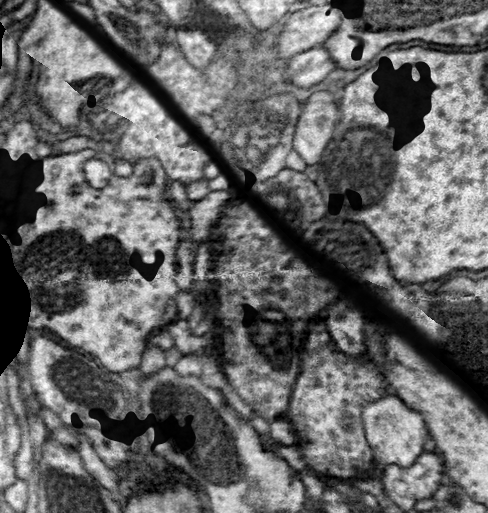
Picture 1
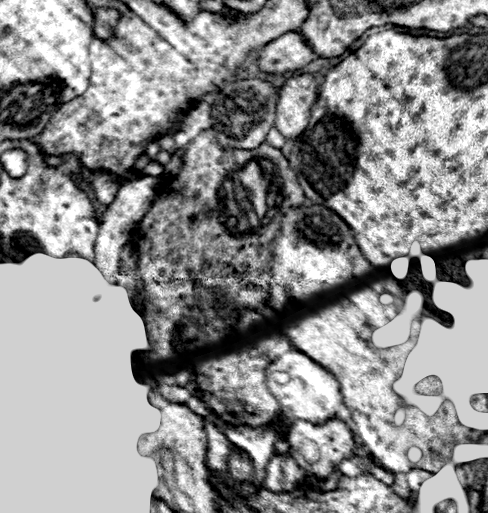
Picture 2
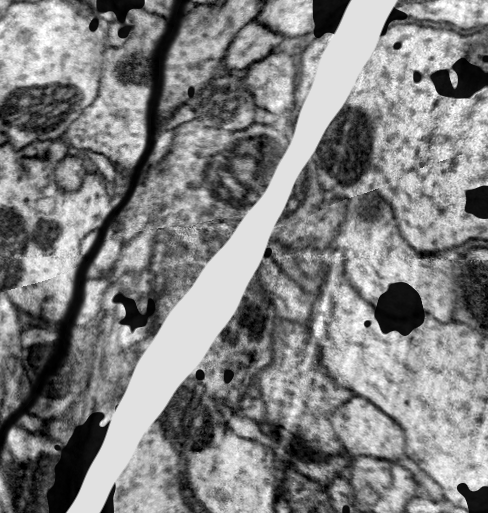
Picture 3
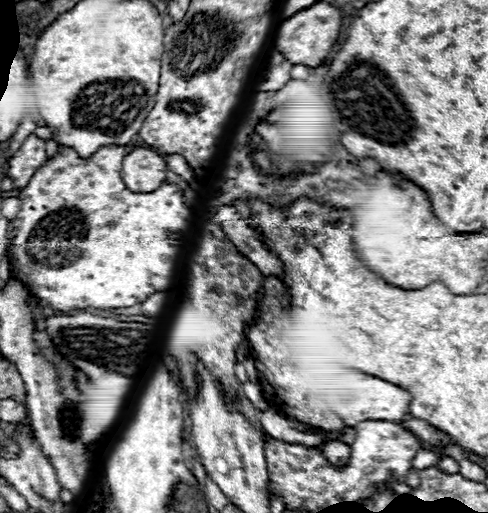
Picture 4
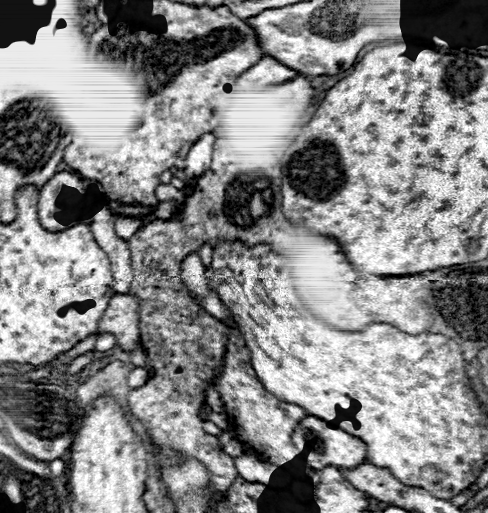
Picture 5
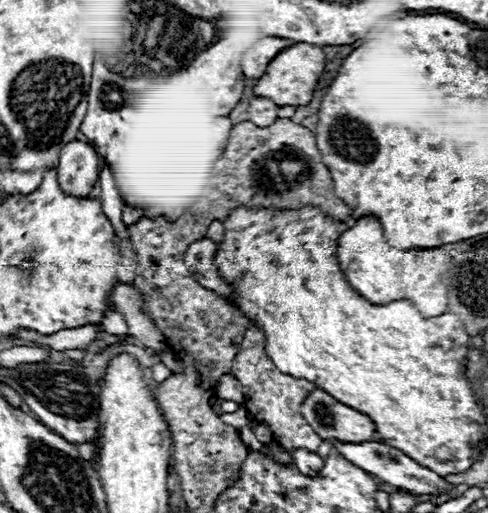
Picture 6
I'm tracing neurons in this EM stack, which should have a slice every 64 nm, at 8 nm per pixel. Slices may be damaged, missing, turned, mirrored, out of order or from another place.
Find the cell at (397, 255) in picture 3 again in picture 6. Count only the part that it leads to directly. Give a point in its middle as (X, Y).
(383, 274)

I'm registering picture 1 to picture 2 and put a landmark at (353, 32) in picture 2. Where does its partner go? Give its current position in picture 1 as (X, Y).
(372, 47)

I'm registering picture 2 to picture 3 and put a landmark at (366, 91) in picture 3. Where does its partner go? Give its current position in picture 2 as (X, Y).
(348, 101)

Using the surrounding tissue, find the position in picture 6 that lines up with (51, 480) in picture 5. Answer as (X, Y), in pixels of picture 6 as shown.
(81, 457)

